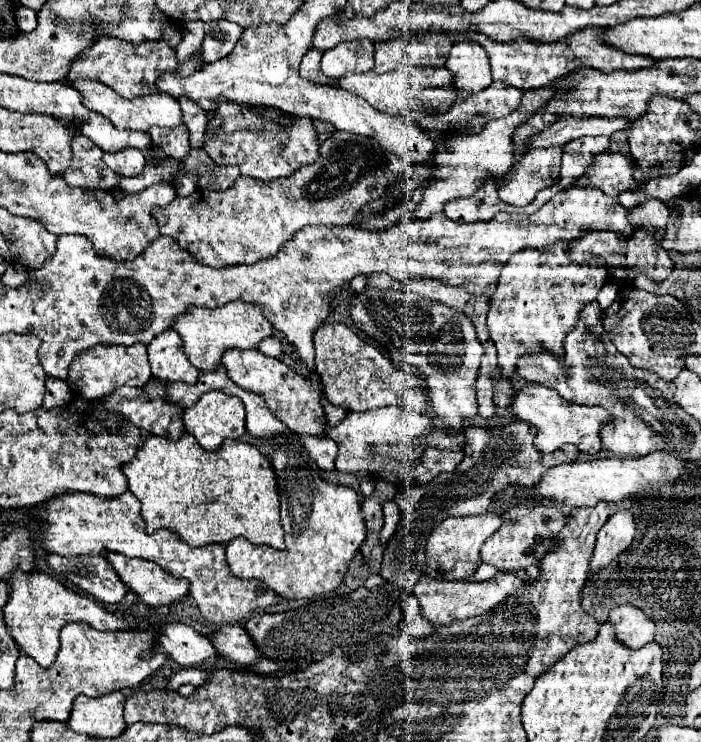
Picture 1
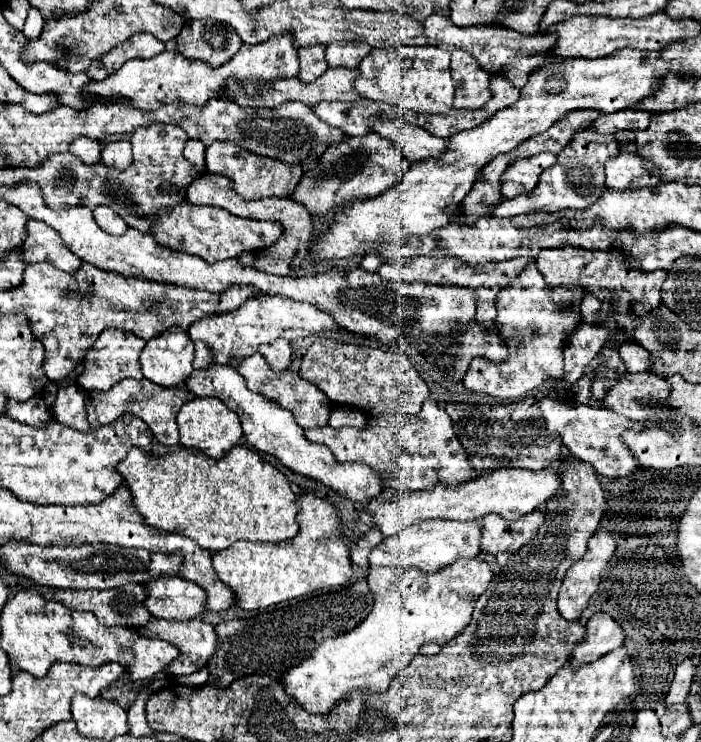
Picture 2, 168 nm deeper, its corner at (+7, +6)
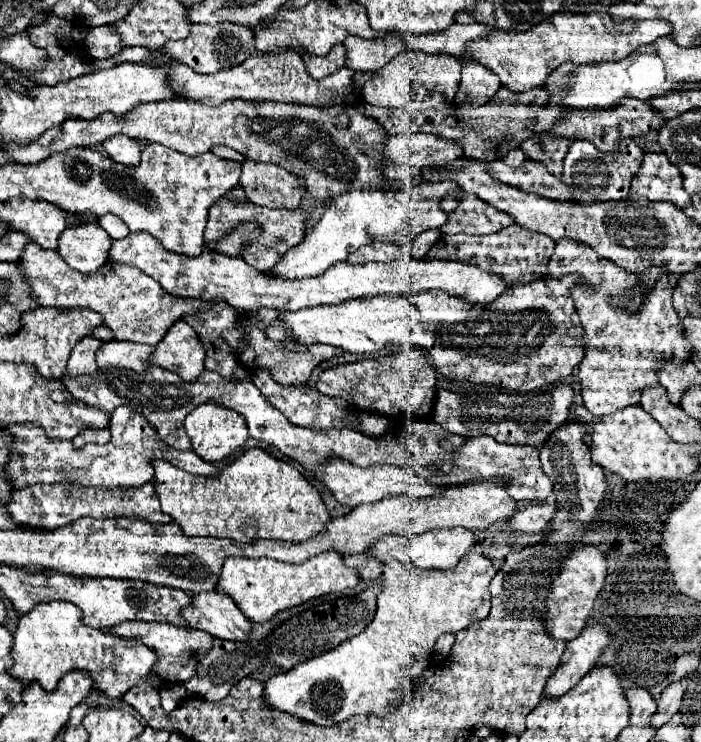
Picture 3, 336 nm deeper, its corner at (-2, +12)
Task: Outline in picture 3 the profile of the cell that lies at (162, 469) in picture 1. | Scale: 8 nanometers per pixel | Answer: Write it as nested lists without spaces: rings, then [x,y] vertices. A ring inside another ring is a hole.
[[[262,448],[244,450],[234,462],[228,462],[218,476],[188,474],[164,460],[154,460],[152,468],[162,510],[170,514],[188,536],[216,536],[234,542],[258,538],[300,542],[322,532],[330,518],[318,490],[304,474]]]

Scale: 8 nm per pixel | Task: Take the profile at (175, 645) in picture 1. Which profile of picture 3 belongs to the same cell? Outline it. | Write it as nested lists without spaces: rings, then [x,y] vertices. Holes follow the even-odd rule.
[[[44,602],[22,614],[14,632],[12,658],[12,676],[30,682],[36,680],[46,690],[54,690],[60,676],[70,670],[88,670],[94,678],[94,688],[108,698],[118,698],[128,692],[158,662],[158,654],[140,640],[124,638],[112,634],[110,630],[84,626],[82,610],[70,602]]]

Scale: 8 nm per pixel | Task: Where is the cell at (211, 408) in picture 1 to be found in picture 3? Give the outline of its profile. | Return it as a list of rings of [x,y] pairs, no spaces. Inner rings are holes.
[[[208,400],[200,406],[196,406],[184,420],[184,428],[192,440],[192,450],[206,462],[218,462],[218,460],[224,460],[228,458],[230,454],[234,454],[248,438],[248,432],[246,432],[246,420],[236,414],[234,410],[230,408],[224,408],[222,404],[214,402],[214,400]]]

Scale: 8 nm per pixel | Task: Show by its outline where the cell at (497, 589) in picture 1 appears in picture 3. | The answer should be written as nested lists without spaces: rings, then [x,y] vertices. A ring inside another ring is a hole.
[[[468,552],[450,570],[424,570],[412,564],[388,560],[382,572],[382,592],[378,596],[378,610],[374,620],[352,640],[332,648],[330,652],[316,656],[304,664],[294,666],[284,674],[272,676],[266,688],[266,702],[272,708],[290,712],[302,720],[310,720],[320,726],[332,726],[348,720],[356,714],[386,716],[404,702],[404,692],[412,690],[412,680],[420,676],[432,660],[432,646],[440,634],[456,634],[474,622],[484,620],[490,614],[490,590],[488,584],[496,574],[496,566],[482,554]]]

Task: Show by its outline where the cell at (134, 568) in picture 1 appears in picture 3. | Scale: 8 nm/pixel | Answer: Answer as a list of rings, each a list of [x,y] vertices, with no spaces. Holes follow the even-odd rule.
[[[220,590],[192,594],[192,604],[184,606],[180,614],[192,628],[210,632],[216,638],[248,640],[248,618],[236,608],[234,600]]]

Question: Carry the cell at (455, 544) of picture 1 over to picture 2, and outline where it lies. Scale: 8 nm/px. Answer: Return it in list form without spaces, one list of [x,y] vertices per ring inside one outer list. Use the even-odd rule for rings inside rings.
[[[423,520],[405,528],[403,532],[383,538],[371,554],[369,562],[377,566],[399,566],[417,568],[421,572],[439,572],[457,558],[475,558],[481,550],[481,528],[477,522],[457,522],[457,520]]]

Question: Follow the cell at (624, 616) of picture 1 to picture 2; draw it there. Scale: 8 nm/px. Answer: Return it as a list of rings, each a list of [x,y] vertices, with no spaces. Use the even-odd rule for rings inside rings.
[[[603,612],[593,614],[587,620],[587,630],[585,630],[583,642],[579,642],[579,646],[575,646],[575,650],[571,652],[569,664],[579,668],[583,664],[595,662],[597,658],[601,658],[603,654],[607,654],[619,646],[623,646],[621,626],[609,614],[603,614]]]

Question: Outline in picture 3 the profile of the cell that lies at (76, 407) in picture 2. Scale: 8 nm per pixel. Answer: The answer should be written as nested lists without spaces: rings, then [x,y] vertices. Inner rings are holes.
[[[84,428],[72,442],[76,446],[94,442],[94,444],[106,444],[110,440],[110,430],[108,428]]]

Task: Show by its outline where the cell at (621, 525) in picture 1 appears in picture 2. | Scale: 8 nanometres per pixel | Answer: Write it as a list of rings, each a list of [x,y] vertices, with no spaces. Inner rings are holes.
[[[597,532],[587,546],[585,556],[575,562],[561,584],[557,608],[565,620],[579,620],[587,602],[597,592],[601,572],[615,552],[615,538],[609,532]]]

